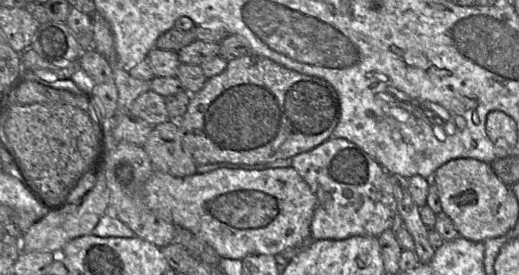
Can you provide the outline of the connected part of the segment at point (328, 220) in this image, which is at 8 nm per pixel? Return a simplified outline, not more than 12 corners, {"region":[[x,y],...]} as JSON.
{"region":[[331,137],[291,167],[316,197],[310,238],[378,237],[392,175]]}

